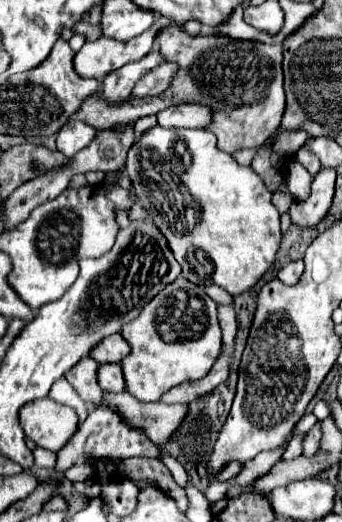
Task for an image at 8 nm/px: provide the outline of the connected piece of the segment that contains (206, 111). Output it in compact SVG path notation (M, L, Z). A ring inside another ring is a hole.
M179 104L157 114L165 128L207 128L211 124L211 108L203 104Z

